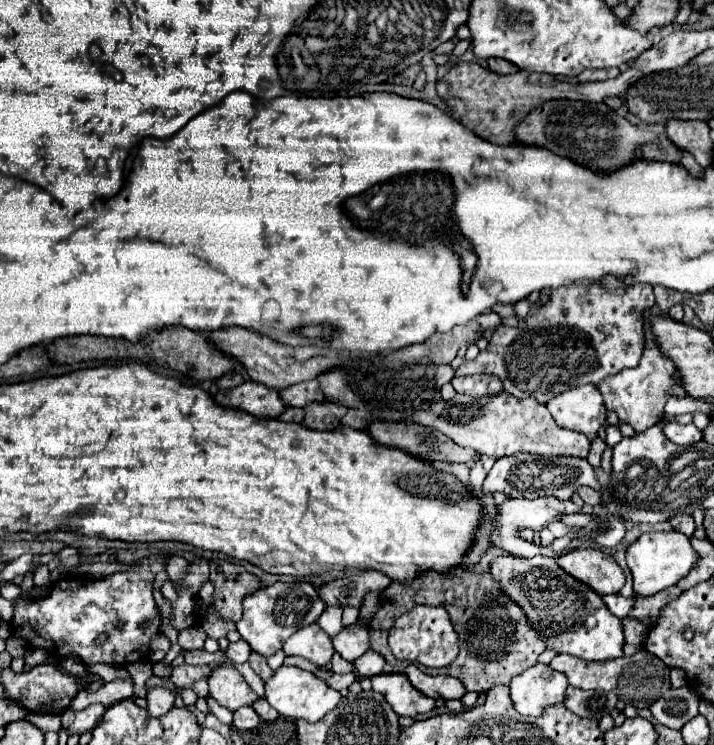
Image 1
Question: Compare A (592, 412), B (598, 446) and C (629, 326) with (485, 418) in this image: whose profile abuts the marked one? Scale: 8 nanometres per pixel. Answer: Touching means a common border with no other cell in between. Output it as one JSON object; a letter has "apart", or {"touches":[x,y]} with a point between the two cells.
{"A":{"touches":[565,427]},"B":{"touches":[589,449]},"C":{"touches":[524,398]}}

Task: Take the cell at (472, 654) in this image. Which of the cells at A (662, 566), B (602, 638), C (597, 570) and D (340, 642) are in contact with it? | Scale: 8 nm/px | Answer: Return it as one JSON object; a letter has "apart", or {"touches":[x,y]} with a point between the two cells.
{"A":"apart","B":{"touches":[520,607]},"C":"apart","D":{"touches":[369,635]}}

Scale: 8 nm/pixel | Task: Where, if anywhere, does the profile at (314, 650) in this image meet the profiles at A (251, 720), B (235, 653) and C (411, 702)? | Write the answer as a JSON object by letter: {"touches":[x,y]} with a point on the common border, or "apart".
{"A":"apart","B":"apart","C":"apart"}

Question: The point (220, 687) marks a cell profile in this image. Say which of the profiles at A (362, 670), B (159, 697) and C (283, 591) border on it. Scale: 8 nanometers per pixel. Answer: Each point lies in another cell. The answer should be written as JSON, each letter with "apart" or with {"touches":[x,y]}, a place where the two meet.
{"A":"apart","B":"apart","C":"apart"}

